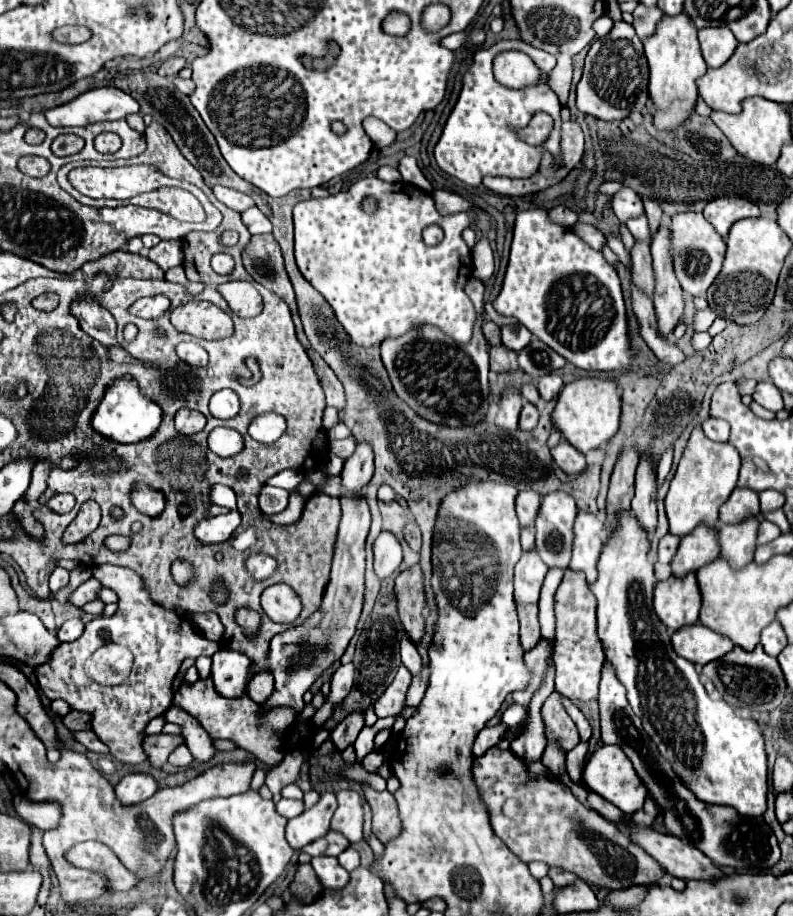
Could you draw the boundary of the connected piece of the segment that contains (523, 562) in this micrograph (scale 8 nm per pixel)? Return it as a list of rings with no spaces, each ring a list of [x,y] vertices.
[[[535,550],[523,554],[515,566],[515,602],[537,604],[545,574],[547,566],[539,560]]]

